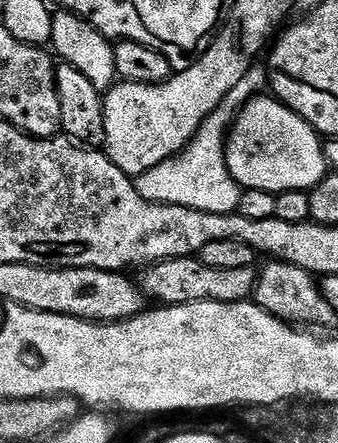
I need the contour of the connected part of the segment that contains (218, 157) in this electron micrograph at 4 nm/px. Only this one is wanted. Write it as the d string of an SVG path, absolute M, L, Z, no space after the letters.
M260 66L250 68L249 73L243 78L243 82L239 82L239 86L235 86L235 90L231 90L231 94L227 94L227 98L223 98L221 105L205 119L200 130L193 135L193 140L180 154L172 156L159 166L136 177L135 183L139 194L143 194L143 198L147 198L147 202L156 204L183 206L211 214L236 213L243 189L235 182L231 170L227 170L225 141L242 106L258 95L266 87L266 84L266 69L260 68Z

